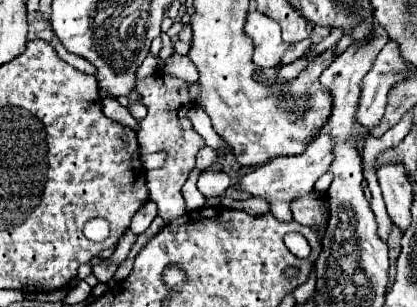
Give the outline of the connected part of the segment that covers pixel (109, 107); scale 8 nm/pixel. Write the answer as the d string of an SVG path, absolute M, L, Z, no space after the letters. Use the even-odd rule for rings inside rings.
M111 97L111 99L103 99L103 113L105 113L109 119L115 119L115 121L131 127L131 129L137 129L137 121L131 117L129 109L123 107L123 105L119 105L117 99L113 99L113 97Z

